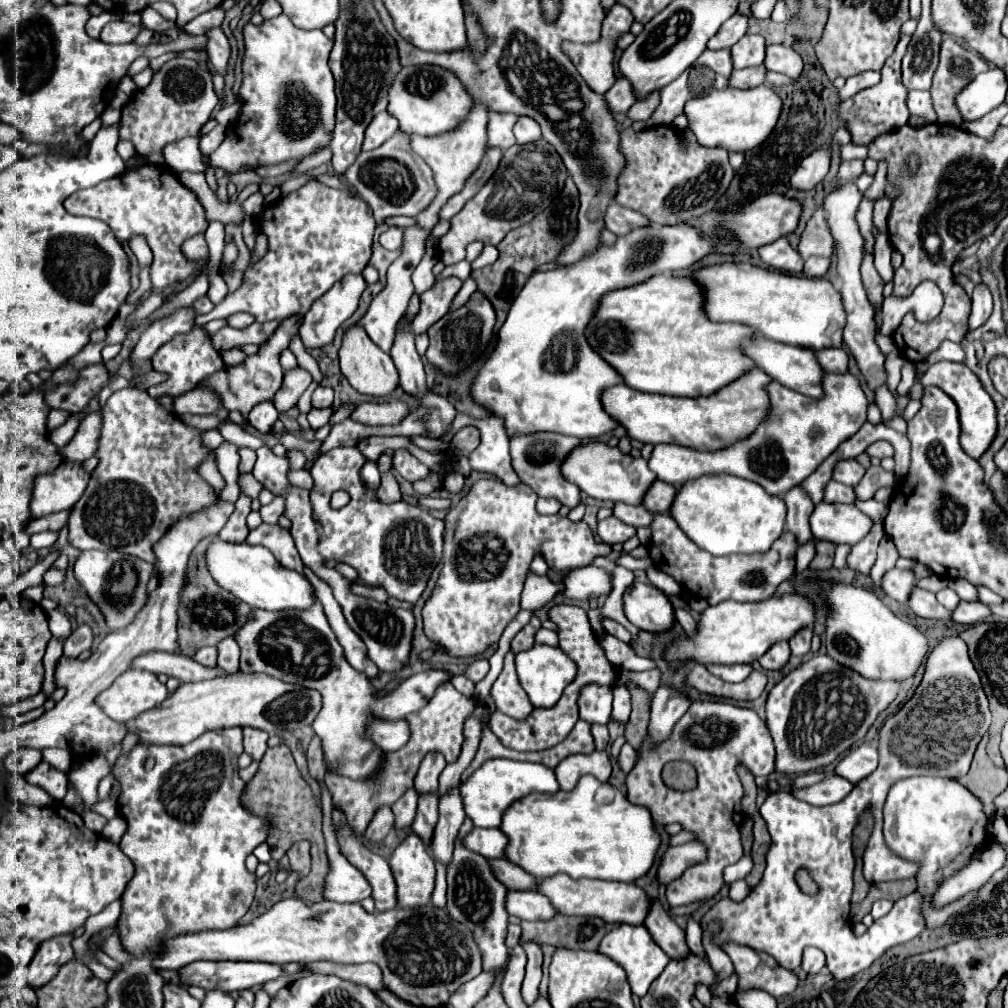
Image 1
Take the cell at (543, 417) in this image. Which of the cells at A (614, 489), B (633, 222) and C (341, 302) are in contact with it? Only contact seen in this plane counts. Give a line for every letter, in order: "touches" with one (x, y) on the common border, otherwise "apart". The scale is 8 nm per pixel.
A: touches (589, 440)
B: touches (634, 229)
C: apart

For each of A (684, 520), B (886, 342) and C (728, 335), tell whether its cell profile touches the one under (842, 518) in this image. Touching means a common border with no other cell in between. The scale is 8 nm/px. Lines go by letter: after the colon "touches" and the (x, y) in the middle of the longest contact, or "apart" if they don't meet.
A: apart
B: apart
C: apart

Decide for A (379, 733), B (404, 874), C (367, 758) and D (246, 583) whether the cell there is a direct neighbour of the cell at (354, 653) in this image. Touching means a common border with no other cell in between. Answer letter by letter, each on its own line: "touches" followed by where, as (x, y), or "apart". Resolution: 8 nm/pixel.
A: apart
B: apart
C: touches (339, 640)
D: touches (313, 587)

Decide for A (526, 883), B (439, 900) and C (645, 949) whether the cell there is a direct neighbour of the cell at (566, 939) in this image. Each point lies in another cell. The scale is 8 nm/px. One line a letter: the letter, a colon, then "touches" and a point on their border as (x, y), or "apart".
A: apart
B: apart
C: touches (606, 935)

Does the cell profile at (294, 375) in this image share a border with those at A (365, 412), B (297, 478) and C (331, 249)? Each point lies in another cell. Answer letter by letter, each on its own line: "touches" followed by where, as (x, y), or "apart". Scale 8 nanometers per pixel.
A: apart
B: apart
C: apart

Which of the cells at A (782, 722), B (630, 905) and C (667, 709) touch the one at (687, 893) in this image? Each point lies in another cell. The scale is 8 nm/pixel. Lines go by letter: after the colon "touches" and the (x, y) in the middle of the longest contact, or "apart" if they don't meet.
A: touches (773, 743)
B: apart
C: touches (671, 730)

